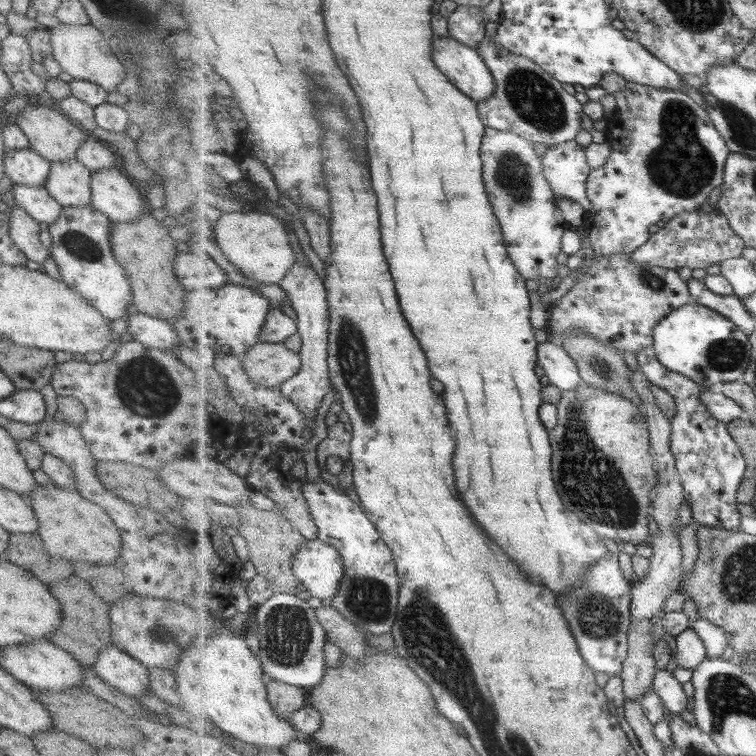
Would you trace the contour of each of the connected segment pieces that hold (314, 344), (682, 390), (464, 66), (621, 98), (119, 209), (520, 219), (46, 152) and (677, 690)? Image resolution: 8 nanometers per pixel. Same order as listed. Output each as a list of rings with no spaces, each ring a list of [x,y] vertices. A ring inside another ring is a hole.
[[[301,262],[295,263],[280,285],[289,293],[291,306],[298,319],[298,334],[302,339],[302,367],[299,374],[280,386],[282,393],[297,405],[306,420],[315,420],[323,398],[331,390],[332,378],[328,365],[328,340],[330,337],[330,304],[328,290],[317,272]]]
[[[654,347],[641,349],[635,355],[640,371],[647,380],[675,397],[678,413],[672,420],[672,454],[692,518],[700,527],[741,531],[742,515],[737,510],[737,496],[741,482],[745,480],[748,464],[740,446],[733,440],[728,425],[719,422],[700,401],[700,392],[705,388],[659,362]]]
[[[433,36],[433,58],[441,72],[448,75],[469,98],[481,102],[496,93],[496,78],[478,49],[466,46],[451,36]]]
[[[628,82],[628,87],[614,95],[616,110],[606,118],[605,131],[607,132],[605,142],[612,148],[608,163],[601,168],[595,169],[588,178],[588,199],[593,203],[591,210],[587,212],[586,227],[589,230],[590,244],[592,249],[599,255],[609,256],[611,254],[633,254],[651,238],[651,226],[653,224],[667,224],[678,214],[695,212],[705,202],[710,202],[712,192],[724,184],[724,172],[726,162],[732,150],[728,147],[725,137],[717,131],[709,112],[706,108],[699,106],[695,100],[683,91],[662,89],[661,87],[647,86],[635,82]]]
[[[118,167],[90,172],[90,205],[111,222],[128,221],[143,210],[143,191],[119,173]]]
[[[486,128],[482,159],[484,183],[502,226],[513,264],[523,278],[536,281],[539,278],[555,278],[564,234],[573,226],[559,208],[552,184],[546,177],[543,158],[535,152],[534,142],[511,131]]]
[[[30,103],[25,105],[21,114],[15,116],[15,125],[27,137],[30,149],[49,162],[75,159],[76,148],[89,135],[80,126],[72,123],[63,113],[60,113],[56,107],[32,105]]]
[[[660,666],[654,680],[654,691],[663,699],[667,712],[675,715],[681,714],[689,706],[689,696],[683,690],[683,684],[679,683],[672,673],[665,671]]]

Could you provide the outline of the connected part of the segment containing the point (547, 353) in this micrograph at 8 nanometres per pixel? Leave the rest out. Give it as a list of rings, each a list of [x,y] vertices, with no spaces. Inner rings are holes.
[[[546,340],[538,344],[537,356],[538,364],[544,369],[550,384],[558,386],[562,391],[574,389],[579,383],[584,382],[577,363],[563,345]]]

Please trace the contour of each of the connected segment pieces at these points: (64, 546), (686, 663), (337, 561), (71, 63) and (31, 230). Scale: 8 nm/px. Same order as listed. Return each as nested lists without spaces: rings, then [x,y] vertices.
[[[35,485],[31,494],[24,498],[37,520],[35,533],[42,540],[44,550],[51,556],[70,562],[114,564],[122,548],[120,531],[101,507],[82,498],[75,490],[52,485]]]
[[[689,628],[676,637],[674,655],[681,668],[694,671],[708,658],[708,650],[697,632]]]
[[[317,538],[301,545],[292,558],[292,569],[310,594],[321,600],[337,596],[345,567],[336,547]]]
[[[59,23],[50,30],[51,49],[53,59],[59,64],[61,70],[73,79],[86,80],[101,86],[107,93],[117,90],[117,87],[126,76],[124,66],[111,52],[107,42],[103,39],[100,30],[88,24],[73,25]]]
[[[13,205],[8,212],[9,236],[25,257],[39,264],[45,262],[49,252],[39,241],[39,223],[33,220],[20,206]]]

